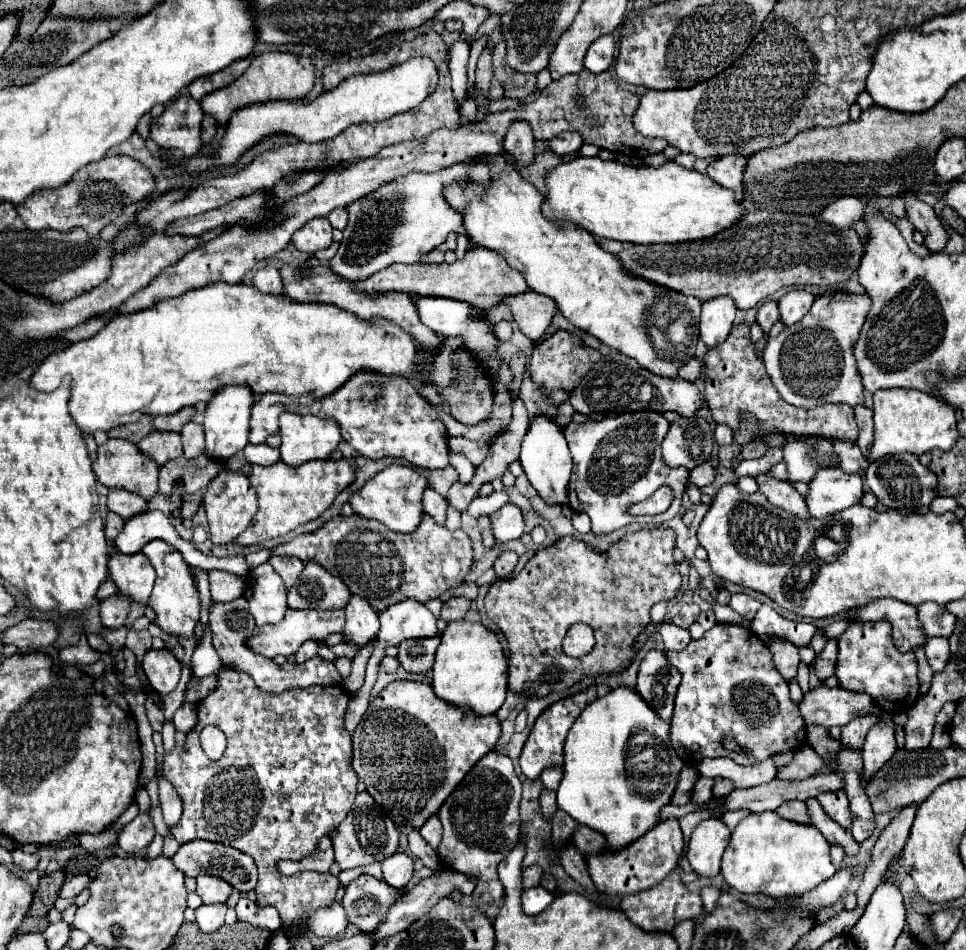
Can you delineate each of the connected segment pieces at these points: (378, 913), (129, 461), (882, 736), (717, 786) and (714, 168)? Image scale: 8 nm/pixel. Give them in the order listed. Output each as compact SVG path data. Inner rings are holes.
M362 873L350 885L346 885L346 895L342 899L348 921L360 931L372 931L384 921L386 909L390 909L406 889L394 889L386 881Z
M108 439L104 445L98 447L98 459L94 461L96 477L110 489L128 489L146 501L152 501L158 495L158 473L160 465L144 455L136 443L126 439Z
M880 721L872 731L866 735L864 743L864 775L874 775L896 751L896 739L894 739L894 723Z
M714 777L714 787L712 787L712 793L714 793L714 797L724 797L724 795L732 793L732 789L734 789L732 781L728 781L728 779L722 779L722 777Z
M724 155L718 161L708 165L708 177L714 179L718 185L730 189L736 201L742 201L742 171L746 165L746 157L742 155Z

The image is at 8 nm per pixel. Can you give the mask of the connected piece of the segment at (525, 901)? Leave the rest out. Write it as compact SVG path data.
M534 887L534 889L524 889L522 891L522 909L528 915L536 915L538 911L544 911L554 899L554 893L546 891L544 887Z

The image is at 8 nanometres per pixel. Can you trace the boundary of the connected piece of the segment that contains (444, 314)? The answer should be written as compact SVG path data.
M416 295L414 299L416 299L420 319L434 333L438 333L442 337L462 339L466 351L480 355L480 357L492 357L498 353L500 339L494 333L494 323L488 319L488 315L482 309L476 309L474 305L470 305L466 301L456 301L456 299L446 299L446 297L420 297L420 295Z

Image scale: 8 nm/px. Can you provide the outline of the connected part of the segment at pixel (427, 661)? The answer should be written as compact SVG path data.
M406 639L398 645L398 661L410 673L426 673L432 669L434 653L440 639Z

